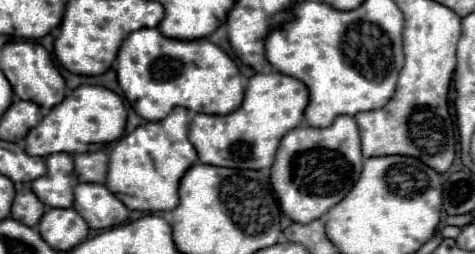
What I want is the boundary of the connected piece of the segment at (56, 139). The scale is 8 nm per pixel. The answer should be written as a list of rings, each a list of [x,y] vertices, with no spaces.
[[[80,85],[62,103],[58,103],[50,113],[26,135],[26,153],[36,157],[46,157],[52,153],[86,153],[96,147],[108,145],[124,135],[126,127],[126,107],[122,97],[100,85]]]

